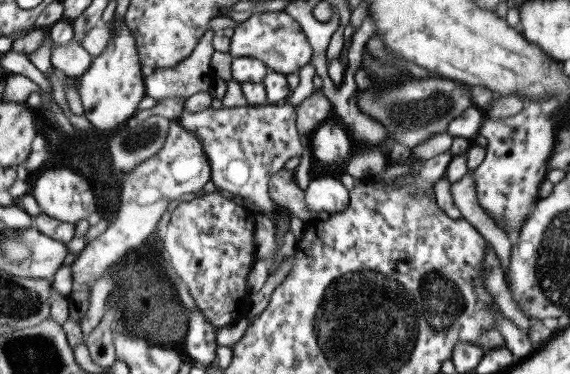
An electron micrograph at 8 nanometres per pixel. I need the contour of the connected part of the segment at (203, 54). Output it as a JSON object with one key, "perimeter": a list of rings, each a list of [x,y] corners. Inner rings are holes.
{"perimeter":[[[207,28],[207,31],[197,40],[197,44],[193,46],[191,53],[187,54],[187,57],[183,58],[183,60],[177,62],[175,66],[153,68],[152,73],[149,76],[145,76],[143,80],[145,96],[152,97],[156,100],[170,96],[178,96],[187,99],[188,97],[191,97],[191,94],[193,93],[209,91],[212,83],[217,79],[214,69],[210,64],[210,57],[213,53],[213,47],[211,47],[213,32],[213,30]]]}

